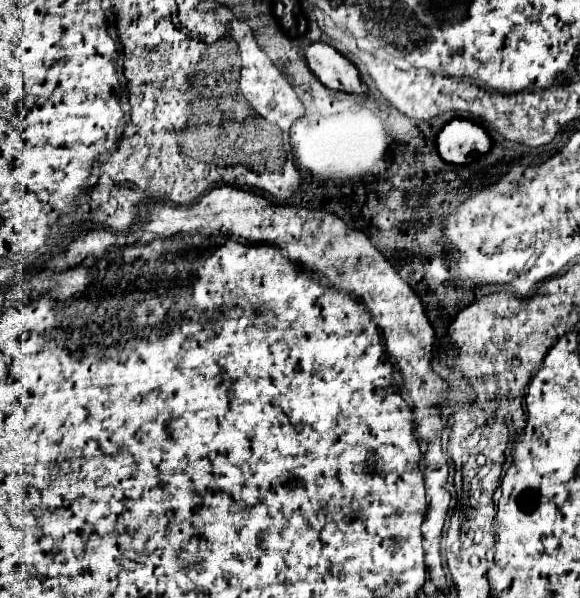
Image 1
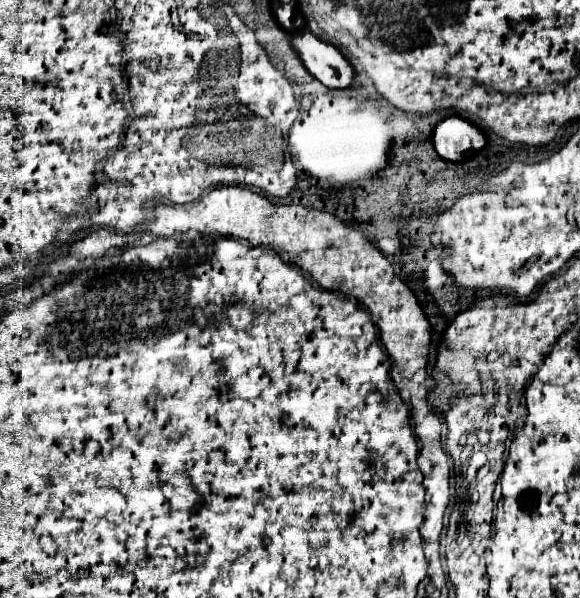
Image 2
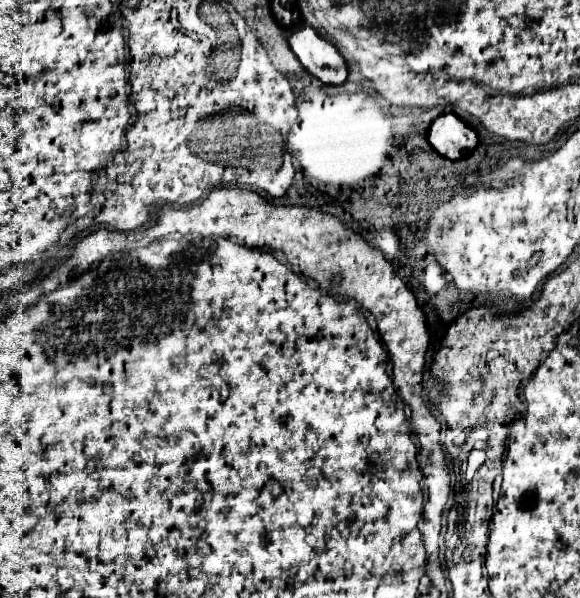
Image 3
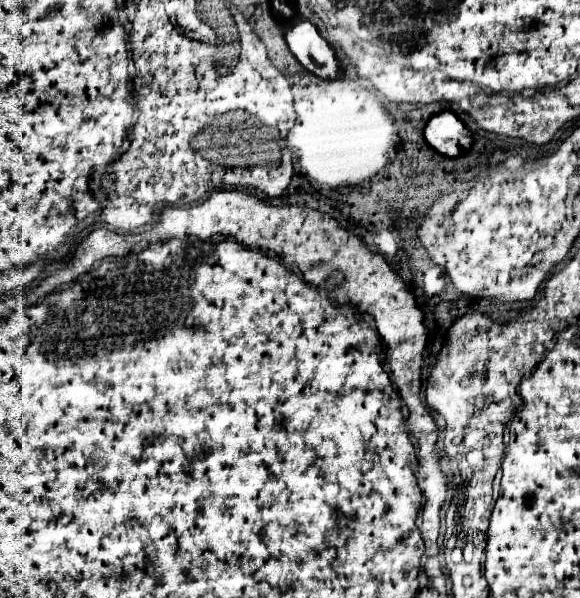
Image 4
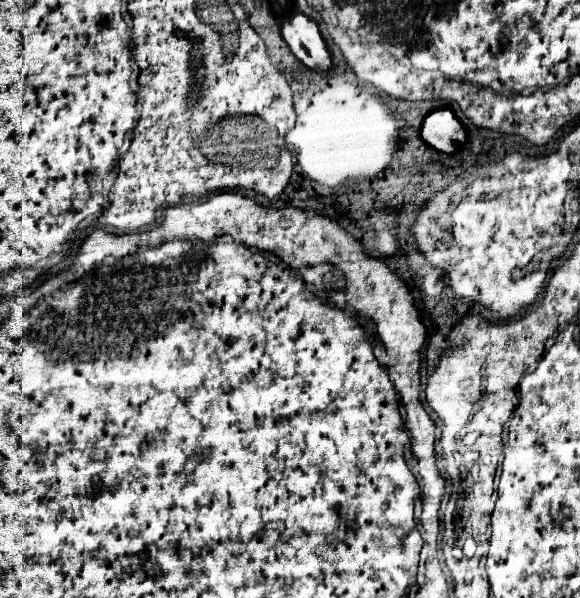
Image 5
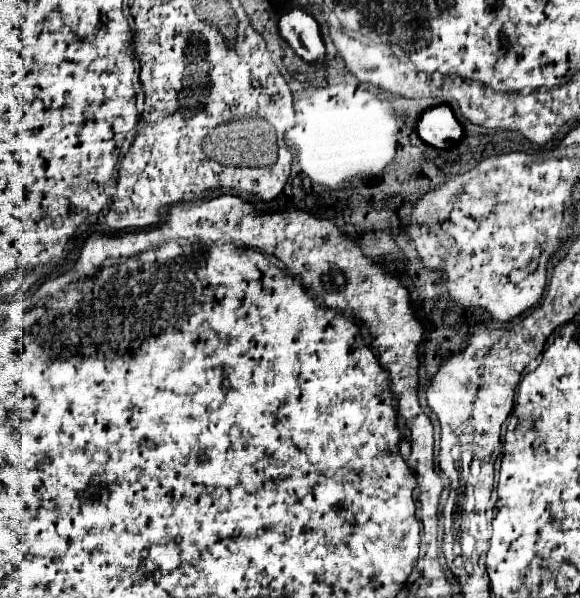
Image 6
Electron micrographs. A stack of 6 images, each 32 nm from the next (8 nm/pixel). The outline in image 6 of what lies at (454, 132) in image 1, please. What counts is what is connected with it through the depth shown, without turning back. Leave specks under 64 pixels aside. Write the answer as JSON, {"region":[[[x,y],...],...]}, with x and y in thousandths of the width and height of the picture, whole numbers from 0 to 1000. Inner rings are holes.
{"region":[[[766,174],[734,181],[721,194],[717,221],[734,241],[748,247],[776,247],[797,231],[797,211],[783,197],[779,184]]]}

